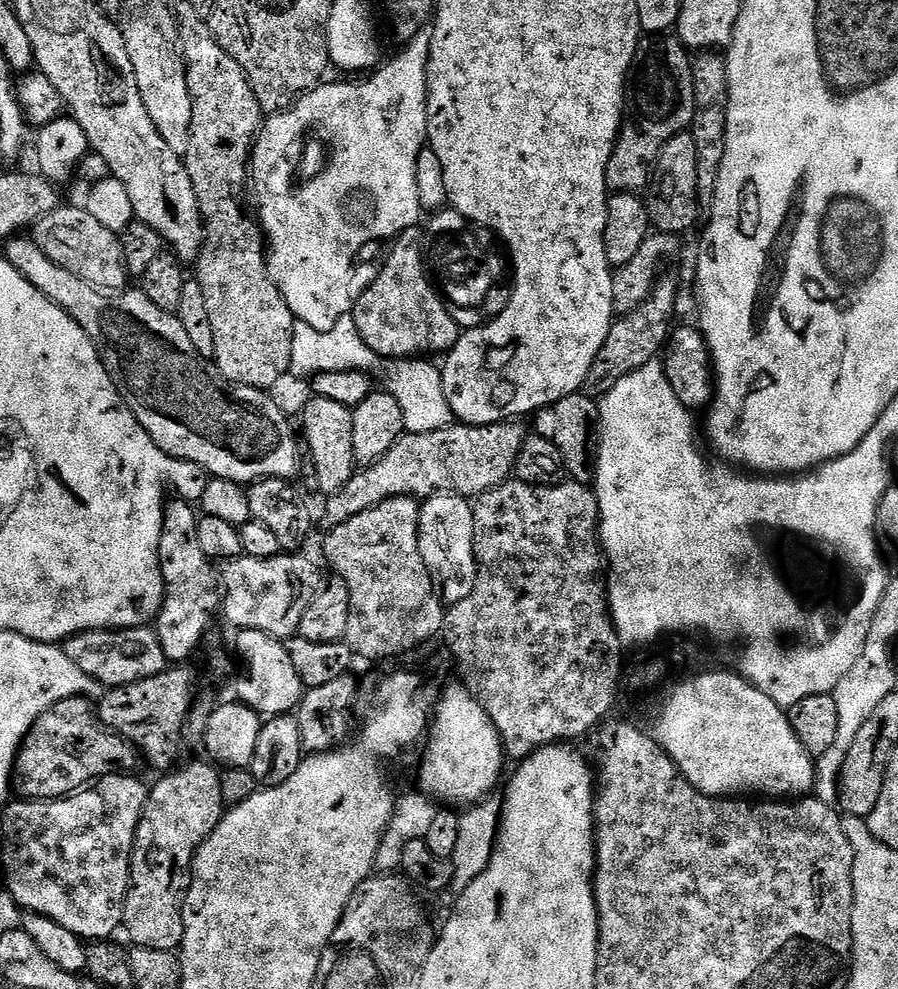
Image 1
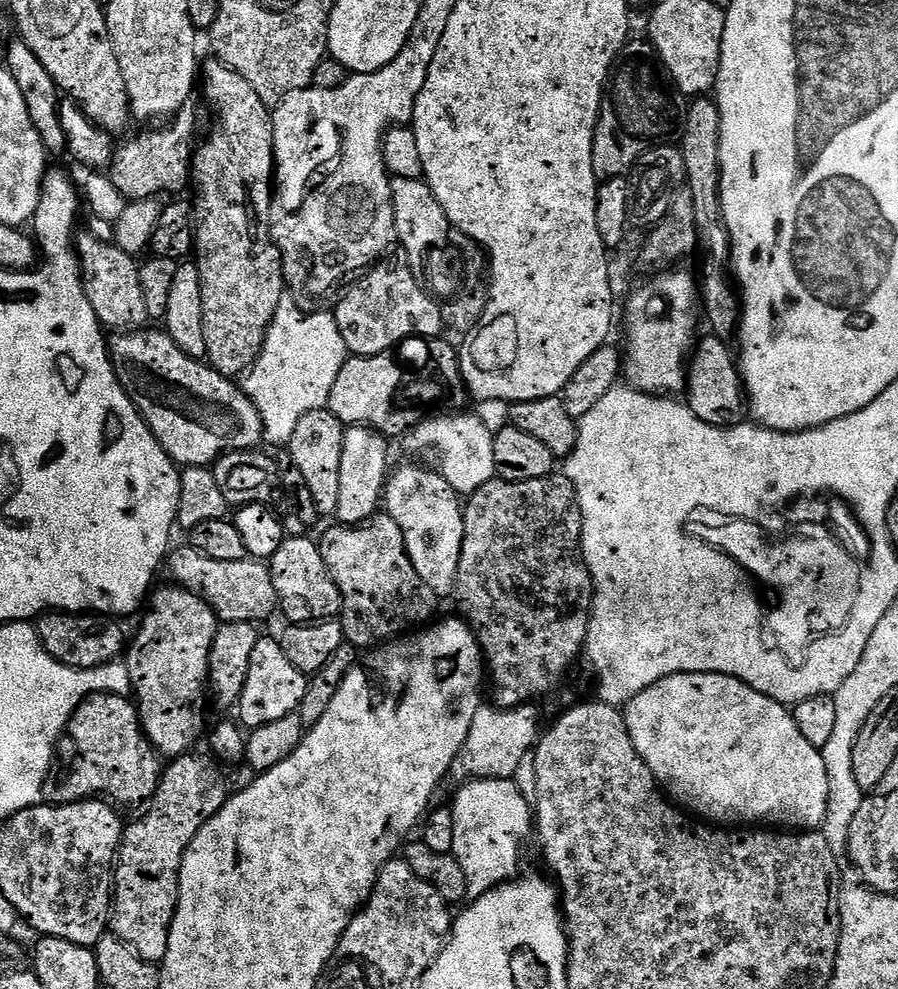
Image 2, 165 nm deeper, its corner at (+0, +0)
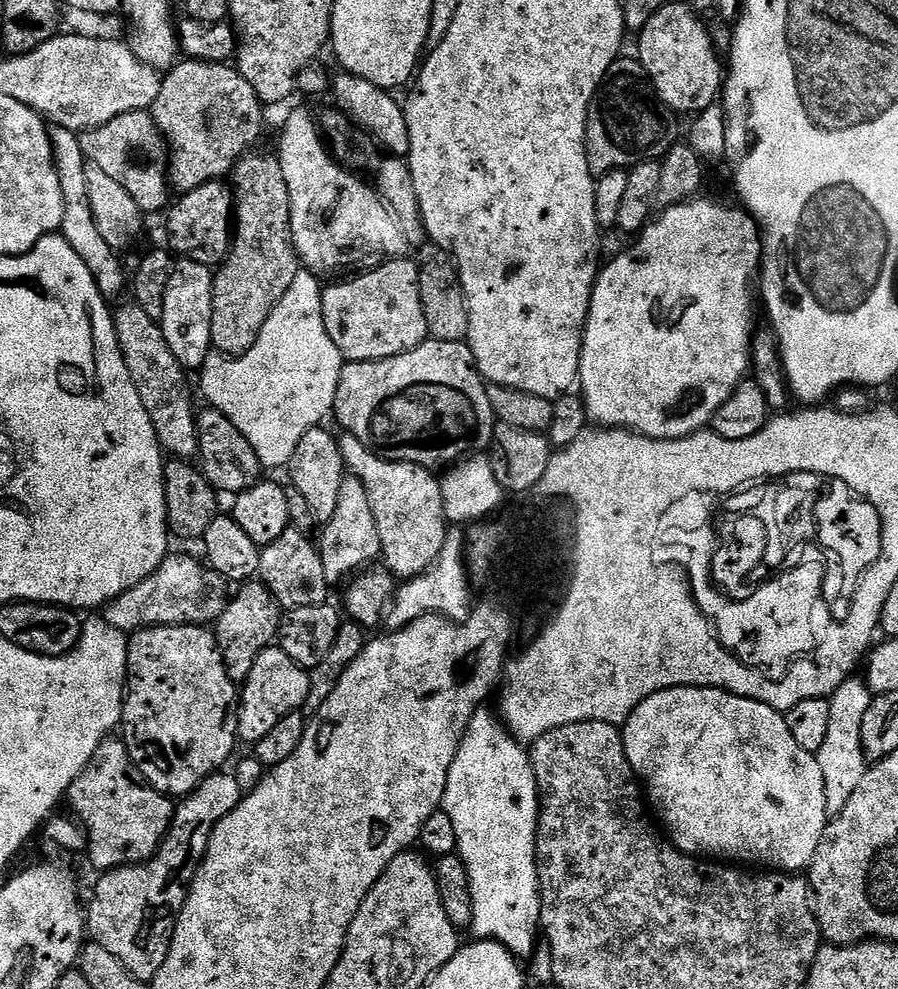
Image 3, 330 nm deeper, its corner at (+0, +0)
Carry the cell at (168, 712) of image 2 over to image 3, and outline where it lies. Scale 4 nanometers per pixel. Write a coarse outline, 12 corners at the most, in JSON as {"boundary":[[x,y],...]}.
{"boundary":[[215,631],[131,633],[122,739],[189,796],[233,759],[238,684]]}

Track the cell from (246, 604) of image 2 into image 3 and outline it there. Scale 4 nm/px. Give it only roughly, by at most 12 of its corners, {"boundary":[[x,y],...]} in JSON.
{"boundary":[[192,556],[154,574],[103,605],[125,634],[211,625],[230,596]]}

